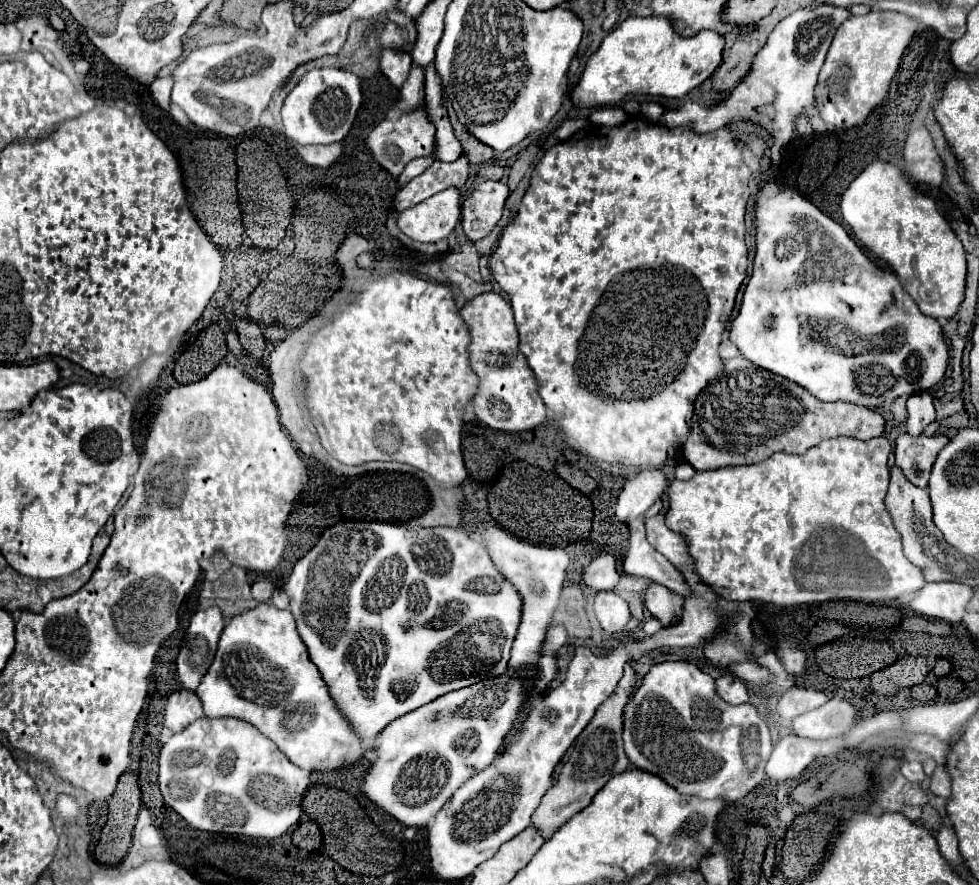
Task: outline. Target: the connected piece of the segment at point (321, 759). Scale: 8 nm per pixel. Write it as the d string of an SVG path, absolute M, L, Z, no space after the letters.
M260 603L258 607L232 617L232 621L220 635L214 663L210 665L206 677L200 681L196 694L203 704L205 716L236 717L248 721L250 725L256 725L262 735L274 741L278 749L302 769L338 769L342 765L358 761L366 751L366 745L358 741L358 737L350 731L346 719L338 713L316 665L308 659L306 645L296 631L292 613L276 609L270 603Z

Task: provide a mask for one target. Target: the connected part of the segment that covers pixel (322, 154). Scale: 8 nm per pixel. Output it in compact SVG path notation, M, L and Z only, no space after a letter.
M296 145L296 151L312 167L330 167L342 155L342 145Z

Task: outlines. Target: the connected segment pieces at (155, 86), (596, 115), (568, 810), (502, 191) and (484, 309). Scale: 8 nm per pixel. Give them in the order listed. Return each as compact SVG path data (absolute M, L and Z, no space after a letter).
M162 77L162 79L156 79L152 85L150 85L150 91L152 91L152 97L156 101L156 105L160 109L168 109L170 107L170 91L172 91L172 79L170 77Z
M603 107L592 111L590 121L606 127L619 127L626 122L628 119L627 114L621 107Z
M626 665L622 683L618 683L618 689L610 695L610 699L606 699L598 707L592 721L578 735L578 739L574 741L572 753L564 761L554 785L544 793L538 809L532 815L532 825L542 833L544 839L550 839L570 817L574 817L578 811L588 807L592 797L606 785L606 781L614 773L628 769L630 761L622 749L622 709L628 703L628 697L632 697L634 681L636 681L636 675L634 675L632 667Z
M484 181L478 185L478 189L466 199L462 211L462 227L470 241L484 239L498 225L506 199L508 187L504 183Z
M496 291L480 293L460 309L460 317L470 329L470 367L480 379L472 399L476 417L492 429L528 431L546 419L546 405L538 393L538 381L518 349L518 331L510 303Z

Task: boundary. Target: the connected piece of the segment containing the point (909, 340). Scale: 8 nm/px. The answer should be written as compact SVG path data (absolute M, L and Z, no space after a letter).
M770 165L762 173L762 179L760 179L760 191L756 193L756 203L754 203L754 215L756 215L754 271L752 271L752 277L750 277L750 281L746 285L740 313L730 323L730 341L754 365L764 367L764 369L768 369L772 373L778 373L778 375L806 387L806 391L810 395L814 395L816 399L822 399L822 401L844 401L844 403L854 403L854 405L864 405L864 407L872 407L868 403L876 403L876 407L880 407L884 401L896 399L900 395L912 395L916 391L926 391L932 385L936 385L942 379L942 375L946 371L946 363L948 363L948 347L944 345L938 321L924 315L924 313L920 313L920 309L916 307L912 297L904 293L898 277L890 269L882 269L882 267L874 265L862 253L862 249L850 239L850 235L846 233L846 229L840 223L836 223L834 219L824 215L796 187L778 185L778 175L780 175L778 165Z

